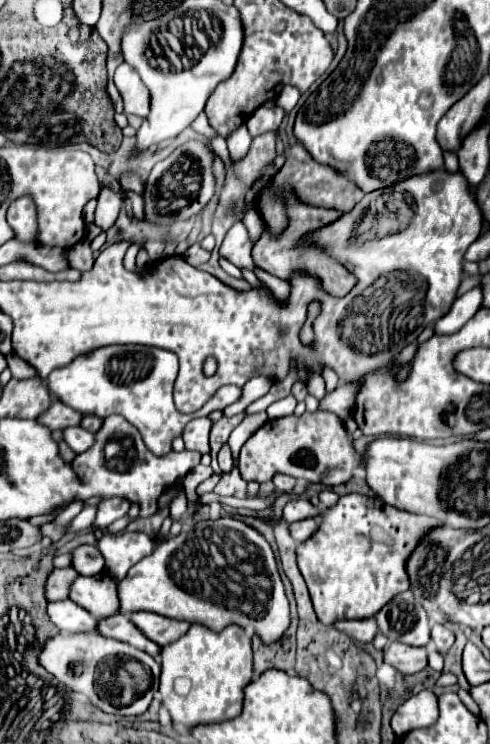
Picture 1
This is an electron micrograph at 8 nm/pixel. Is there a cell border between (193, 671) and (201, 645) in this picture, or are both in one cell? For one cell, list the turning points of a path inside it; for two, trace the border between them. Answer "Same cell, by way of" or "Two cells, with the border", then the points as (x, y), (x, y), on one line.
Same cell, by way of (193, 655)

